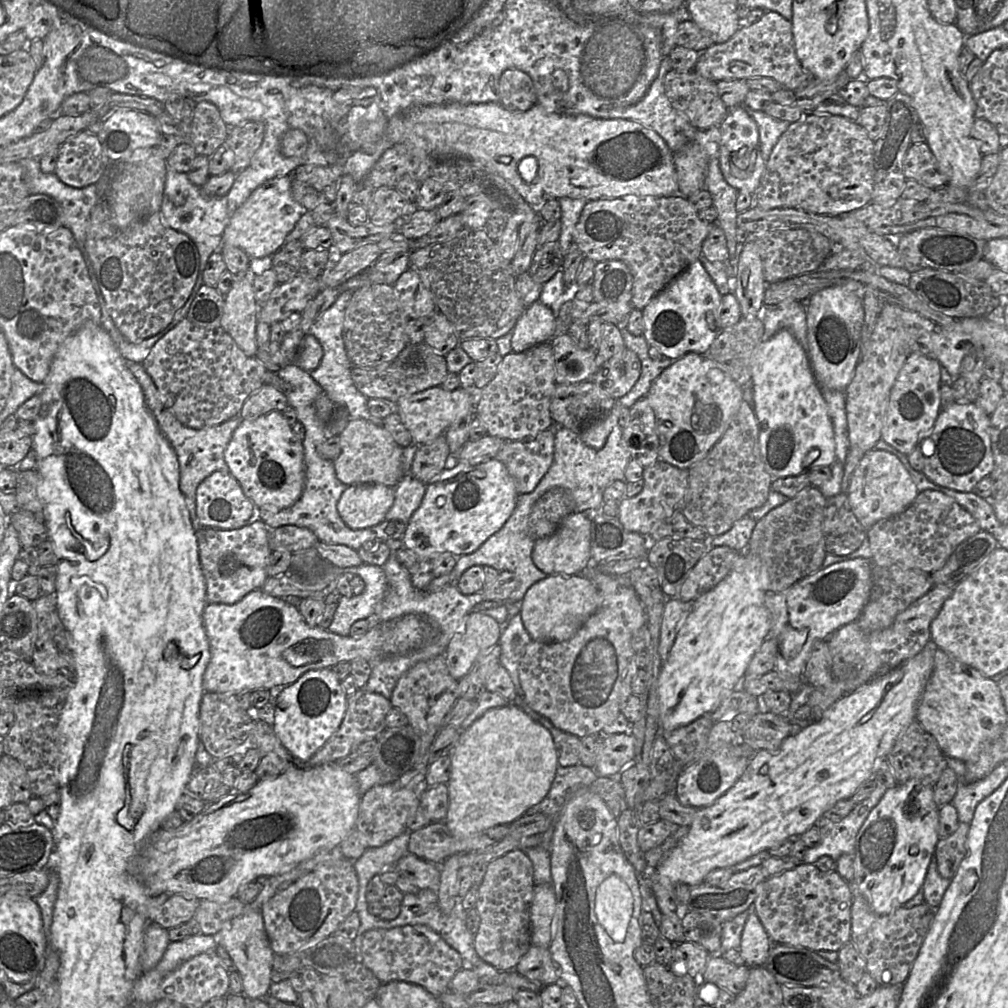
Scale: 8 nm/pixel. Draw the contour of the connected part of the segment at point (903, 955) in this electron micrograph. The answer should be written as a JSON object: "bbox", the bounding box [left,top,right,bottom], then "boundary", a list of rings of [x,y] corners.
{"bbox":[851,891,936,985],"boundary":[[[855,891],[851,904],[851,938],[866,961],[866,971],[878,985],[903,984],[930,929],[936,909],[927,903],[897,908],[886,915],[875,913],[862,894]]]}

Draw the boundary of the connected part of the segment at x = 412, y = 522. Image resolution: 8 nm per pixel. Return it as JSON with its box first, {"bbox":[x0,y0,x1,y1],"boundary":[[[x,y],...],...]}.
{"bbox":[402,458,518,562],"boundary":[[[493,458],[478,465],[457,462],[452,468],[444,469],[438,477],[427,484],[422,503],[409,520],[402,543],[421,562],[429,562],[443,553],[469,555],[505,525],[516,508],[518,495],[511,476],[499,460]]]}

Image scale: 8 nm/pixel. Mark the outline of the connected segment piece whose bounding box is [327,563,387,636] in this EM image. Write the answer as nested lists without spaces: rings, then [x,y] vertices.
[[[375,565],[340,568],[343,572],[361,577],[365,589],[350,598],[341,596],[328,631],[340,636],[350,636],[351,626],[358,620],[374,619],[376,606],[383,600],[387,591],[387,578],[384,570]]]

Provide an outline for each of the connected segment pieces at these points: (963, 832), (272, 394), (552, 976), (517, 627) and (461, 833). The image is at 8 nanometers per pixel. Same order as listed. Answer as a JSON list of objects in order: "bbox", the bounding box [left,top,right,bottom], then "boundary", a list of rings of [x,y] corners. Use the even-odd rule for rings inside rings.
[{"bbox":[933,822,970,878],"boundary":[[[960,822],[954,833],[939,839],[933,856],[936,860],[937,871],[943,878],[953,878],[965,858],[969,829],[970,824]]]},{"bbox":[236,385,288,419],"boundary":[[[263,385],[260,389],[249,396],[240,410],[240,415],[236,416],[240,416],[242,419],[256,419],[271,411],[283,412],[288,405],[287,396],[283,392],[271,385]]]},{"bbox":[516,945,560,986],"boundary":[[[531,945],[518,963],[516,971],[530,980],[541,983],[543,986],[560,981],[557,967],[549,948],[542,948],[536,945]]]},{"bbox":[499,614,532,698],"boundary":[[[519,614],[510,619],[499,640],[501,645],[500,665],[509,673],[520,698],[524,697],[524,693],[518,676],[519,661],[525,646],[532,640]]]},{"bbox":[443,704,558,838],"boundary":[[[508,704],[503,707],[493,708],[484,713],[478,718],[469,728],[461,731],[458,743],[450,752],[451,758],[451,773],[447,783],[449,806],[447,816],[443,823],[448,827],[451,833],[457,838],[467,838],[472,835],[483,832],[487,829],[493,828],[497,825],[513,823],[527,812],[539,804],[548,794],[552,782],[556,775],[558,768],[558,754],[553,737],[548,729],[543,725],[533,720],[525,711],[514,704]]]}]

